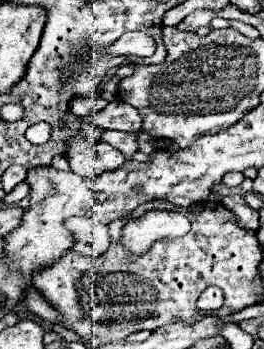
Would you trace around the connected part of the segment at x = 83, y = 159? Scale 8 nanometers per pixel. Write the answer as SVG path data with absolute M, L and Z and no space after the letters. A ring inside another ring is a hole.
M84 130L68 140L66 156L70 162L70 170L84 178L96 178L102 172L114 170L126 162L122 152L114 150L104 140L90 142Z

